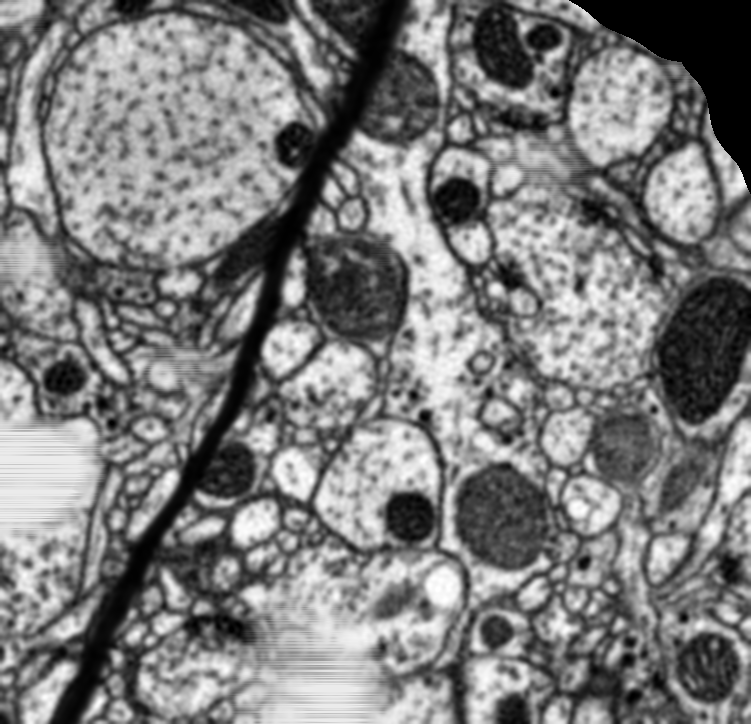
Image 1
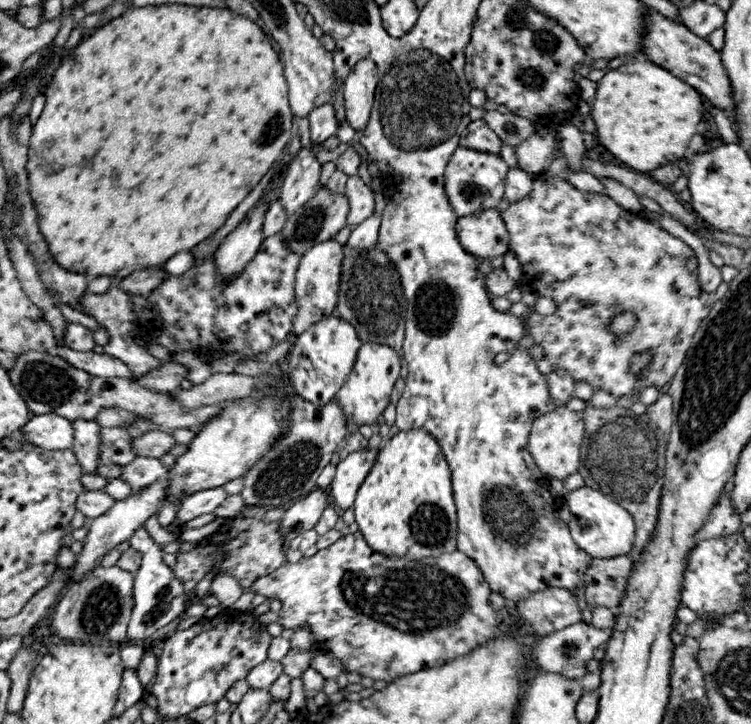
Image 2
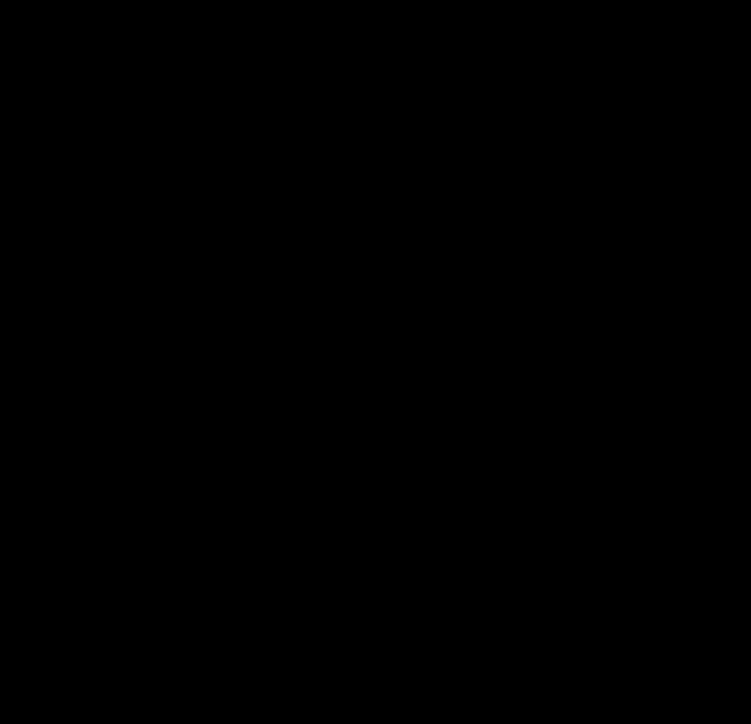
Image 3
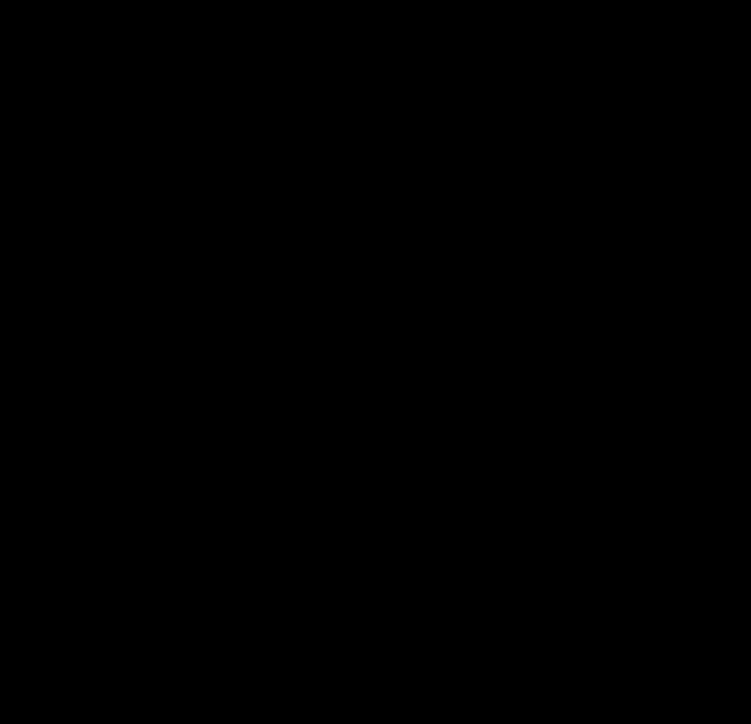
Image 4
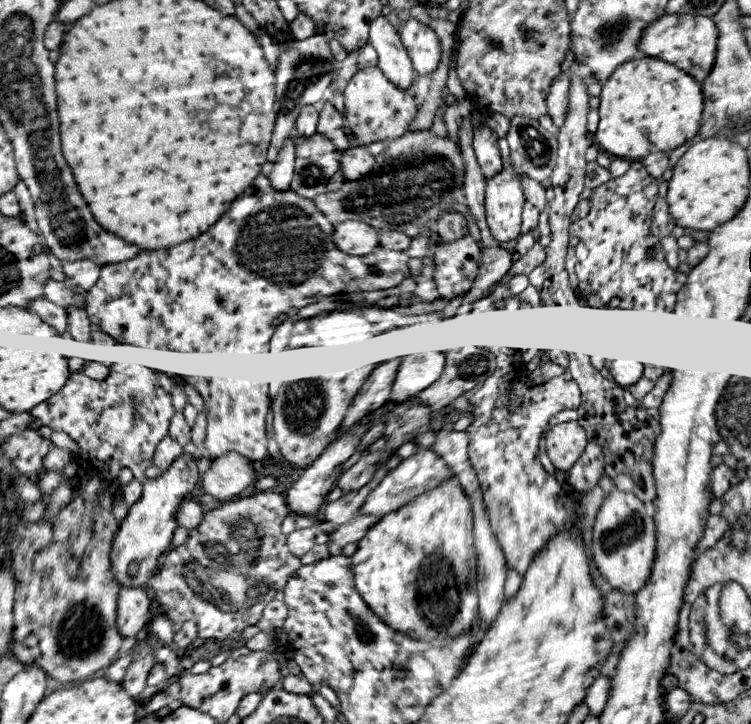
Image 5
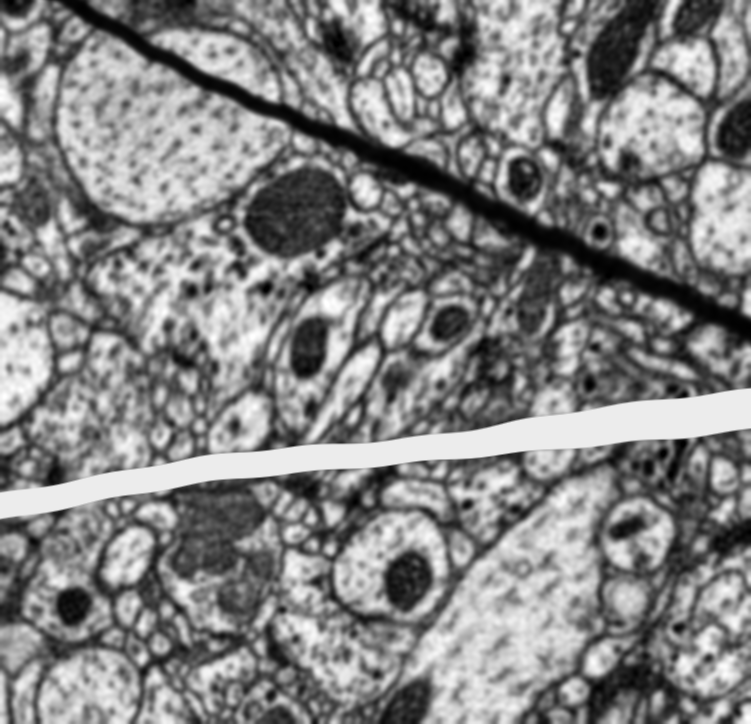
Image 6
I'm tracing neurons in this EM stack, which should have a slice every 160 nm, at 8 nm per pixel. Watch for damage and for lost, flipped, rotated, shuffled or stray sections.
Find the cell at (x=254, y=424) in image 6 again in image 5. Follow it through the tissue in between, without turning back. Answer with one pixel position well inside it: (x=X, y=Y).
(x=232, y=472)

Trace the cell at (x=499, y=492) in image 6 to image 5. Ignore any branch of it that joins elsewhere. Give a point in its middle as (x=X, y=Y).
(x=511, y=409)

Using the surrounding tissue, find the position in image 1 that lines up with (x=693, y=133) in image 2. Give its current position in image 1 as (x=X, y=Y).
(x=670, y=126)

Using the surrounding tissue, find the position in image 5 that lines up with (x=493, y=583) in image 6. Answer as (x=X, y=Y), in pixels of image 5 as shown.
(x=517, y=627)

